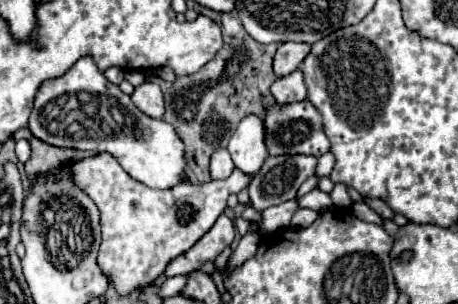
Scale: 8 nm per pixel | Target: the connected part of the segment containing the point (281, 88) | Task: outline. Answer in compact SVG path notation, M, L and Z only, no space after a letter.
M300 71L280 77L272 85L272 95L278 103L296 103L306 99L306 83Z

